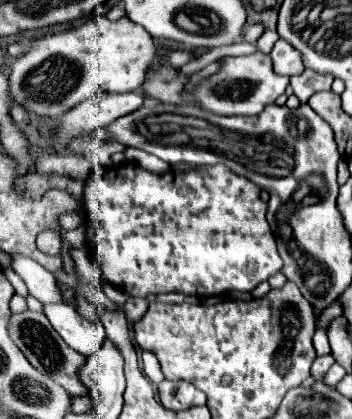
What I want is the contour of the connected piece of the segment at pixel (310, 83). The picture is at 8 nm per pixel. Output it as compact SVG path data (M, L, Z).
M306 69L302 75L296 75L292 77L292 91L294 95L306 103L314 93L318 91L328 91L332 87L332 81L334 77L332 75L324 75L324 73L318 73L318 71L312 71L312 69Z

